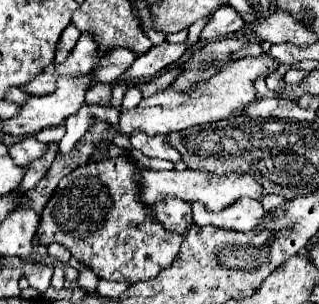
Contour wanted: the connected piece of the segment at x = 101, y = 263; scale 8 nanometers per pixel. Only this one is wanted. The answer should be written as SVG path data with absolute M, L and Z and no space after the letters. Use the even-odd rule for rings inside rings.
M114 157L100 163L86 163L62 177L44 213L40 215L38 237L42 245L62 243L76 259L86 261L100 279L144 281L158 275L178 259L182 235L160 227L150 207L140 201L138 165L130 157ZM108 195L110 203L104 203Z

